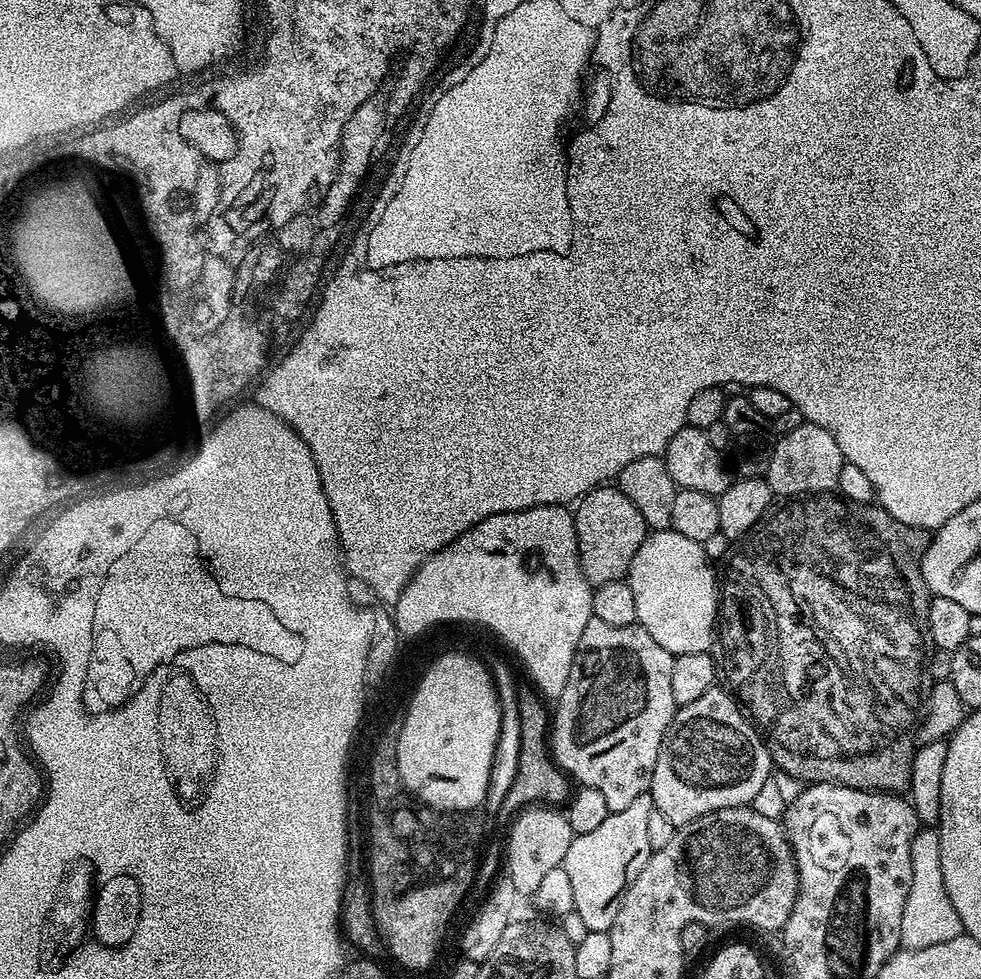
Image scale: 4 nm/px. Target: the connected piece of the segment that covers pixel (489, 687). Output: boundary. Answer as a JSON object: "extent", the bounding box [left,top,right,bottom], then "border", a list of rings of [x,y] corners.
{"extent":[400,656,500,808],"border":[[[448,656],[447,659],[440,660],[435,668],[432,668],[424,683],[421,684],[419,692],[416,694],[415,704],[408,715],[408,723],[404,728],[404,734],[400,739],[400,767],[404,778],[411,784],[416,792],[420,792],[425,800],[430,800],[434,804],[444,805],[445,807],[460,808],[475,804],[480,796],[483,795],[485,777],[488,771],[489,757],[496,753],[496,743],[500,737],[500,699],[496,693],[496,683],[492,681],[492,673],[489,665],[481,660],[478,664],[473,664],[472,660],[467,660],[462,656]]]}

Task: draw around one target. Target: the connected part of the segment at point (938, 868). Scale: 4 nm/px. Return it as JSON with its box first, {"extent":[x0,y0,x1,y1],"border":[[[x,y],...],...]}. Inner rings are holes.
{"extent":[901,827,964,948],"border":[[[921,827],[912,839],[910,866],[912,881],[910,894],[906,894],[906,907],[902,909],[901,945],[904,948],[925,948],[958,938],[964,932],[964,927],[958,918],[958,910],[954,910],[954,902],[950,902],[950,894],[946,894],[946,882],[942,878],[942,846],[935,827]]]}

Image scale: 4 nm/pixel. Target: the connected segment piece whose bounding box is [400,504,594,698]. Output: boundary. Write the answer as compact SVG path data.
M565 505L503 512L478 522L425 560L400 595L400 629L418 630L424 616L450 616L450 612L456 612L456 616L480 616L483 624L493 624L507 640L512 640L512 652L524 663L536 691L545 698L559 698L566 690L566 678L570 678L578 638L582 638L586 622L594 619L592 590L593 585L580 569L576 517Z

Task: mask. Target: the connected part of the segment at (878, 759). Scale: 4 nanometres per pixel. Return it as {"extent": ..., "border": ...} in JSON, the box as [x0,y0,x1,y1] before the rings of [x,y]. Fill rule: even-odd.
{"extent":[718,492,930,794],"border":[[[818,492],[815,494],[805,494],[791,498],[781,499],[774,502],[764,513],[762,518],[749,530],[745,536],[741,536],[728,549],[728,555],[722,561],[722,567],[718,572],[718,672],[722,677],[722,684],[730,693],[733,700],[740,705],[745,716],[752,721],[757,732],[759,732],[764,745],[768,748],[769,754],[772,755],[773,765],[779,771],[793,776],[795,780],[809,784],[841,784],[847,788],[860,788],[864,792],[890,792],[893,794],[907,793],[910,786],[910,774],[912,773],[912,759],[918,747],[916,742],[916,726],[920,723],[922,709],[926,703],[926,653],[930,648],[929,629],[928,629],[928,607],[930,597],[928,595],[928,584],[922,582],[922,570],[920,569],[920,560],[924,557],[924,551],[928,548],[930,532],[927,528],[915,528],[906,526],[906,522],[898,522],[881,508],[879,503],[871,502],[868,504],[864,500],[852,501],[841,494],[829,494]]]}

